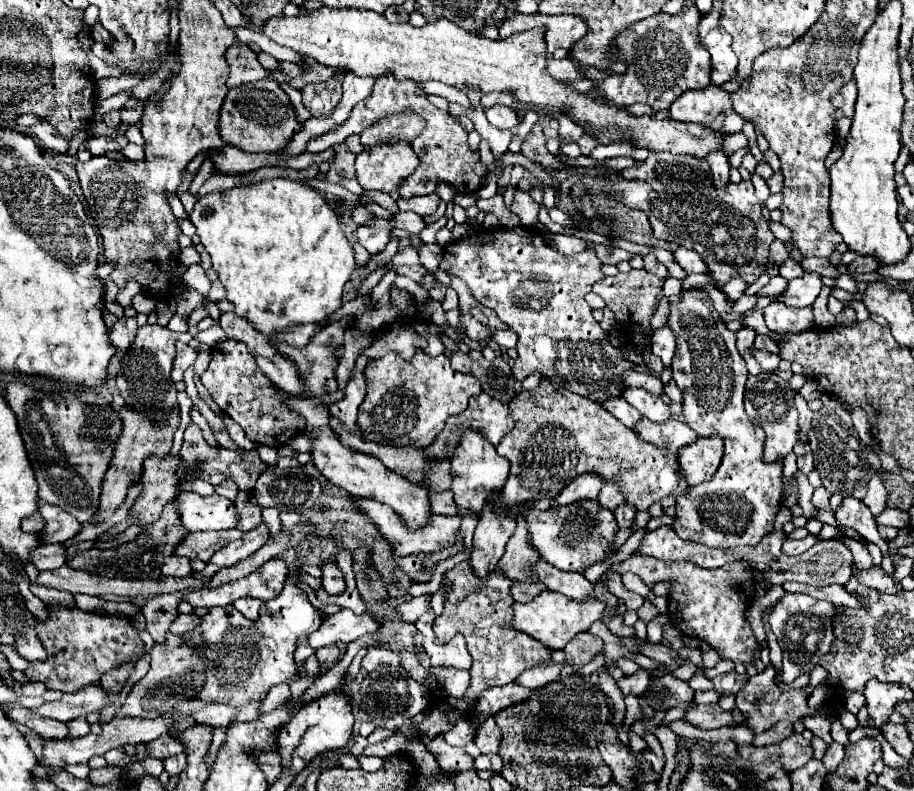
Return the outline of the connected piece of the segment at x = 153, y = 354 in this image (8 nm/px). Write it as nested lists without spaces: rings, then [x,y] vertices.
[[[157,324],[143,326],[137,332],[133,346],[127,350],[121,370],[117,376],[117,388],[125,398],[125,406],[139,410],[155,424],[165,424],[171,410],[177,408],[177,390],[175,382],[171,380],[173,358],[175,358],[175,342],[177,340],[189,343],[193,336],[189,332],[171,332]]]

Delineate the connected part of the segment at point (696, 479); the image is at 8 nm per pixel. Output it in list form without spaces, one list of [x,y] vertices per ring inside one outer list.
[[[719,436],[697,438],[693,444],[679,448],[679,468],[689,486],[711,480],[723,458],[723,440]]]

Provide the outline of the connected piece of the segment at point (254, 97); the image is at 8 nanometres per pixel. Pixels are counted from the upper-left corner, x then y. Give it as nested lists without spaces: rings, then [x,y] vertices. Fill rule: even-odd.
[[[271,78],[231,88],[219,110],[219,136],[225,144],[245,152],[281,152],[299,130],[287,94]]]

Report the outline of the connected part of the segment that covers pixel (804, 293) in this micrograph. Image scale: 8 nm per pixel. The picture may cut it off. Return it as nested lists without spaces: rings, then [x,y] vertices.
[[[805,272],[801,278],[789,280],[789,286],[785,288],[785,292],[781,296],[777,296],[777,302],[783,302],[791,308],[805,308],[805,306],[813,306],[815,298],[821,292],[821,276],[819,274],[809,274]]]

